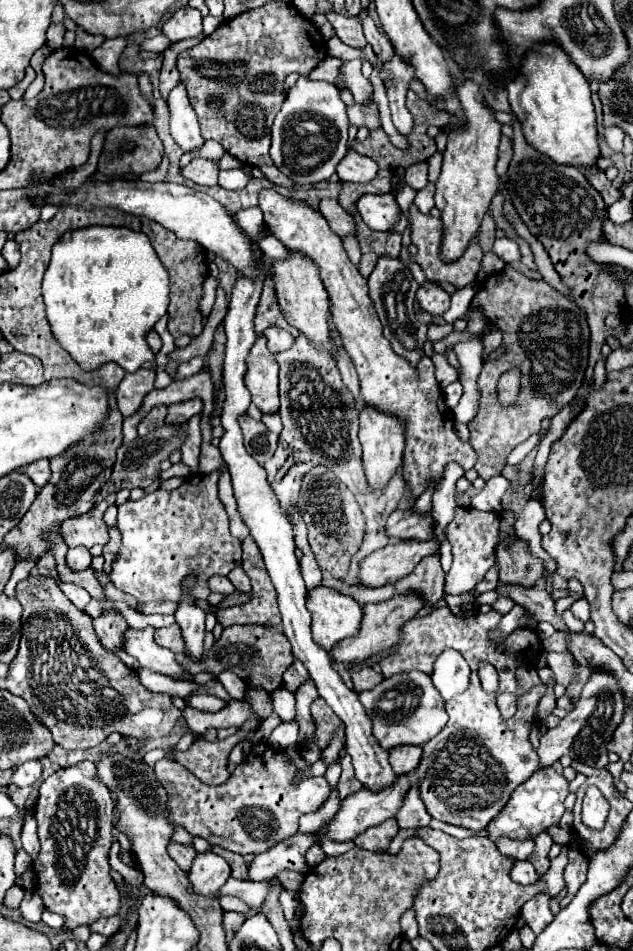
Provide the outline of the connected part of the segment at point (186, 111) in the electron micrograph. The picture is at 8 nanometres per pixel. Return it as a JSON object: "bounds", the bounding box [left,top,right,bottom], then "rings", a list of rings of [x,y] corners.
{"bounds":[169,84,205,152],"rings":[[[183,84],[171,90],[169,94],[169,112],[171,112],[171,136],[181,146],[183,152],[193,152],[205,144],[199,132],[197,116],[187,100],[187,90]]]}

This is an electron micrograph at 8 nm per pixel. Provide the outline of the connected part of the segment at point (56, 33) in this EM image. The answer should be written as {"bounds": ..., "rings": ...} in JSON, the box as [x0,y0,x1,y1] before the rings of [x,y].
{"bounds":[47,24,65,48],"rings":[[[51,24],[47,30],[47,44],[51,48],[61,48],[63,46],[63,34],[65,34],[63,24]]]}

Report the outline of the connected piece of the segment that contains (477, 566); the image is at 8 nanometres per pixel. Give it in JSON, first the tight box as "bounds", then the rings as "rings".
{"bounds":[445,508,497,594],"rings":[[[455,508],[455,516],[447,524],[445,536],[453,548],[453,564],[445,578],[445,590],[455,594],[471,592],[493,564],[493,552],[497,546],[497,514],[475,508]]]}

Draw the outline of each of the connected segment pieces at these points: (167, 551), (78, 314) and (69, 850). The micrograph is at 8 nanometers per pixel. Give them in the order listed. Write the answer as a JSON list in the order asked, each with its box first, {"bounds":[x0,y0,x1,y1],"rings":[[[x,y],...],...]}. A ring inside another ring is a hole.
[{"bounds":[109,472,241,602],"rings":[[[219,472],[189,476],[183,482],[183,486],[177,490],[167,492],[159,488],[137,502],[129,500],[123,506],[119,506],[117,528],[121,532],[121,546],[117,550],[117,556],[113,560],[111,574],[109,574],[109,580],[115,588],[135,596],[135,600],[139,602],[149,602],[149,600],[181,602],[183,580],[189,574],[195,574],[197,580],[189,588],[189,594],[197,600],[205,600],[211,594],[207,580],[215,574],[227,576],[235,566],[241,564],[241,542],[233,538],[229,532],[229,518],[227,518],[225,506],[217,496],[217,480],[219,480]]]},{"bounds":[43,226,169,372],"rings":[[[113,226],[75,230],[63,236],[53,248],[53,256],[43,278],[43,300],[53,338],[83,370],[91,372],[107,362],[115,362],[125,372],[135,372],[143,362],[155,358],[145,336],[167,312],[169,276],[143,232]]]},{"bounds":[33,760,121,930],"rings":[[[85,760],[69,768],[61,768],[59,772],[51,774],[39,786],[39,798],[35,806],[35,818],[39,824],[39,840],[41,852],[33,862],[35,870],[35,890],[43,898],[43,904],[49,912],[57,912],[67,918],[67,928],[71,930],[83,924],[93,924],[99,918],[115,916],[119,912],[121,900],[119,890],[109,874],[109,848],[113,842],[113,812],[115,802],[111,798],[109,788],[97,778],[97,768],[93,762]]]}]

